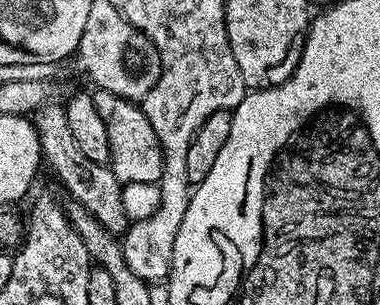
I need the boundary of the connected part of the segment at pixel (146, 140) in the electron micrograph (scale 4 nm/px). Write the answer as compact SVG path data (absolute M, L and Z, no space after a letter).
M100 89L92 92L95 109L99 109L99 117L103 117L103 125L107 125L107 135L111 140L112 157L109 166L121 184L155 183L160 184L163 173L163 153L159 145L159 137L155 137L155 129L151 129L151 121L147 121L145 112L132 99L124 99L110 91Z

